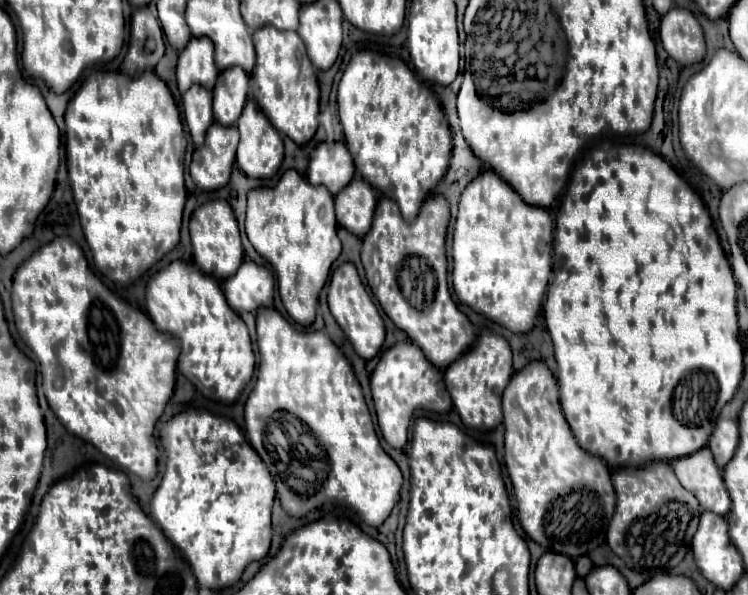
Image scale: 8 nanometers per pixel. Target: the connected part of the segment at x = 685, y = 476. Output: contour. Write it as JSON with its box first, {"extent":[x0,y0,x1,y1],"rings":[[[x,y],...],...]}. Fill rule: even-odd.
{"extent":[671,446,731,516],"rings":[[[707,446],[701,448],[701,452],[693,452],[693,456],[671,460],[671,466],[679,482],[697,496],[703,510],[711,510],[721,516],[729,512],[731,508],[729,492],[725,492],[721,468],[713,464],[713,454],[709,452]]]}

